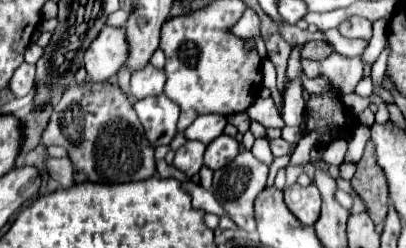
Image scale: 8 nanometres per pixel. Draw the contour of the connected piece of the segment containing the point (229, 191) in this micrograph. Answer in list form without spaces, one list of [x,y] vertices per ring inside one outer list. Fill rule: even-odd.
[[[240,151],[230,165],[214,171],[214,183],[212,183],[212,193],[216,201],[226,209],[230,219],[244,231],[256,231],[256,221],[254,221],[254,199],[256,195],[266,187],[268,179],[268,165],[258,161],[250,151]]]

